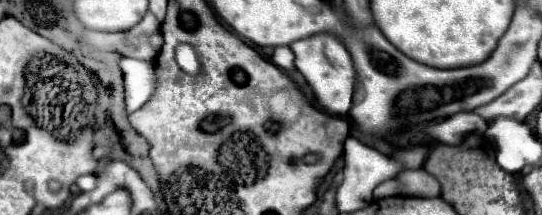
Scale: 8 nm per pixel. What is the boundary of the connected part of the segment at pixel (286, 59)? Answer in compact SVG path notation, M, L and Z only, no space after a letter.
M276 47L274 49L274 55L272 55L272 61L280 69L286 69L286 71L292 71L294 69L294 53L290 51L290 47Z

